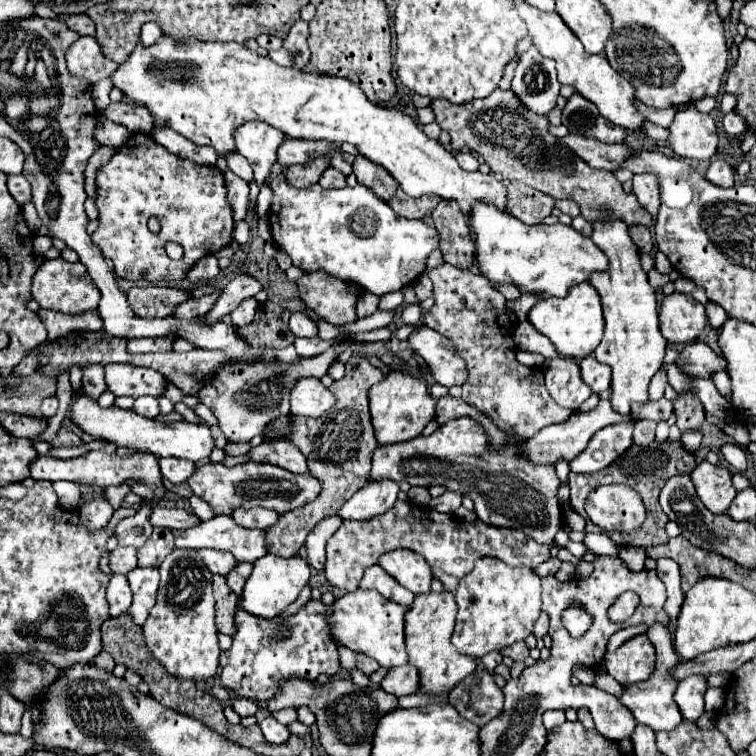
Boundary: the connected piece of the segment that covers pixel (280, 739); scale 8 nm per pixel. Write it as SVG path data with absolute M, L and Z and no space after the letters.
M266 717L266 719L260 723L260 727L262 727L262 733L264 733L266 741L272 743L272 745L282 745L282 743L286 743L288 737L290 737L288 727L282 725L282 723L278 723L274 717Z

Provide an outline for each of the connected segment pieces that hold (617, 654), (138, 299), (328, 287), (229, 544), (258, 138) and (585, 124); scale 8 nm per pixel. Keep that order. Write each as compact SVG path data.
M636 635L620 645L614 653L606 653L602 665L620 685L646 681L654 673L656 665L654 645L646 635Z
M134 287L128 291L128 303L132 305L132 311L142 317L166 317L186 299L186 291L170 287Z
M322 269L304 271L304 275L296 283L302 303L324 321L342 327L358 319L356 303L364 291L362 287L358 287L358 283L342 281Z
M218 515L190 529L174 531L176 547L230 551L236 561L254 563L266 555L266 535L260 529L242 529L228 515Z
M250 121L248 125L236 129L234 139L238 153L252 165L256 183L262 185L272 169L272 163L276 161L276 151L284 141L284 133L262 121Z
M574 93L566 107L562 109L562 125L568 127L570 133L584 135L584 137L596 137L604 143L624 143L624 129L618 129L616 125L610 125L606 121L594 103L586 101L582 95Z

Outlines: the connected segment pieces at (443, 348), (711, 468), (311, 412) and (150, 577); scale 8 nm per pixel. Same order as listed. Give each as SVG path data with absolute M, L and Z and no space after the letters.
M426 325L416 327L416 333L412 333L408 339L408 345L426 361L436 383L452 387L468 381L464 359L458 357L452 341L434 329L428 329Z
M702 461L692 471L692 481L696 485L700 501L712 513L726 513L732 499L736 497L732 475L726 467L716 467L708 461Z
M314 377L298 381L290 393L292 413L304 417L322 417L336 405L336 397Z
M134 569L126 575L126 579L130 579L130 589L132 589L132 605L128 609L132 621L136 625L144 625L144 621L148 619L150 609L154 607L156 601L156 591L158 591L158 569Z

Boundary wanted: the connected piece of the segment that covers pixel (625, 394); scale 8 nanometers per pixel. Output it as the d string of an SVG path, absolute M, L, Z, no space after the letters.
M622 221L594 223L590 237L610 259L610 267L602 273L590 275L590 285L600 295L604 311L604 337L594 351L594 357L612 369L612 409L620 415L630 415L632 403L648 403L648 385L652 375L662 367L666 353L666 339L658 329L658 305L648 275L640 267L640 255L628 235L628 225Z

